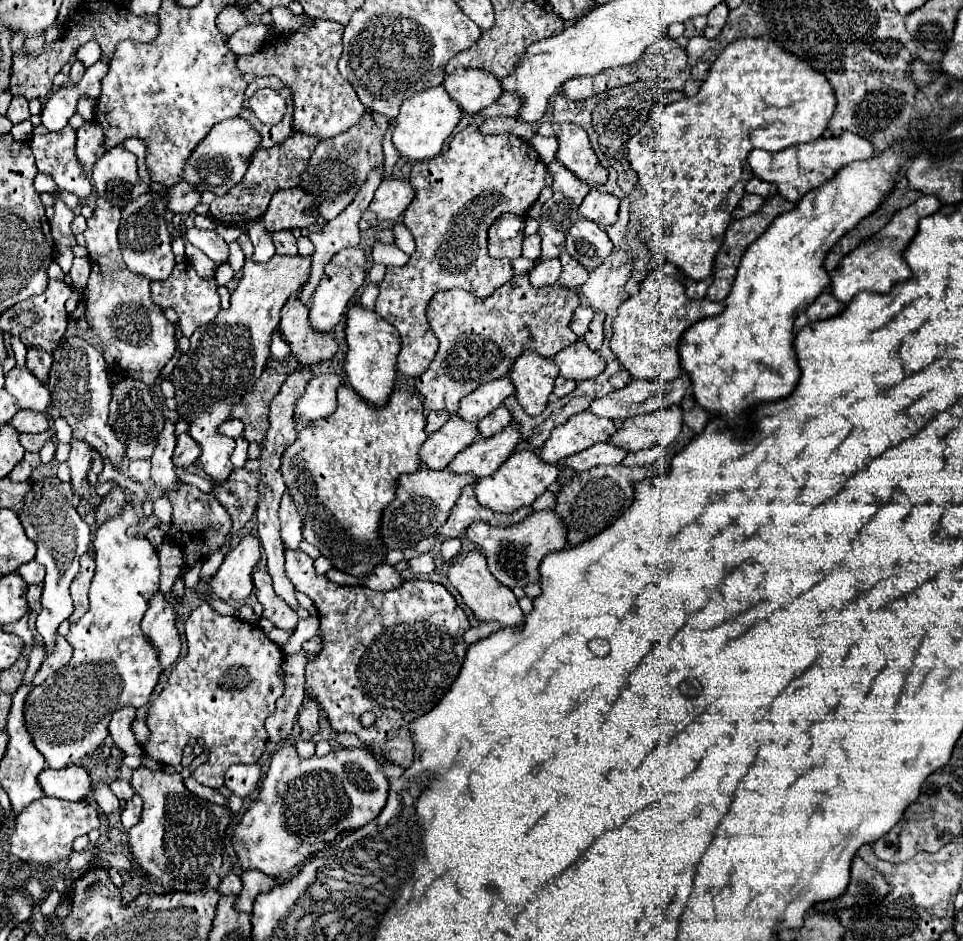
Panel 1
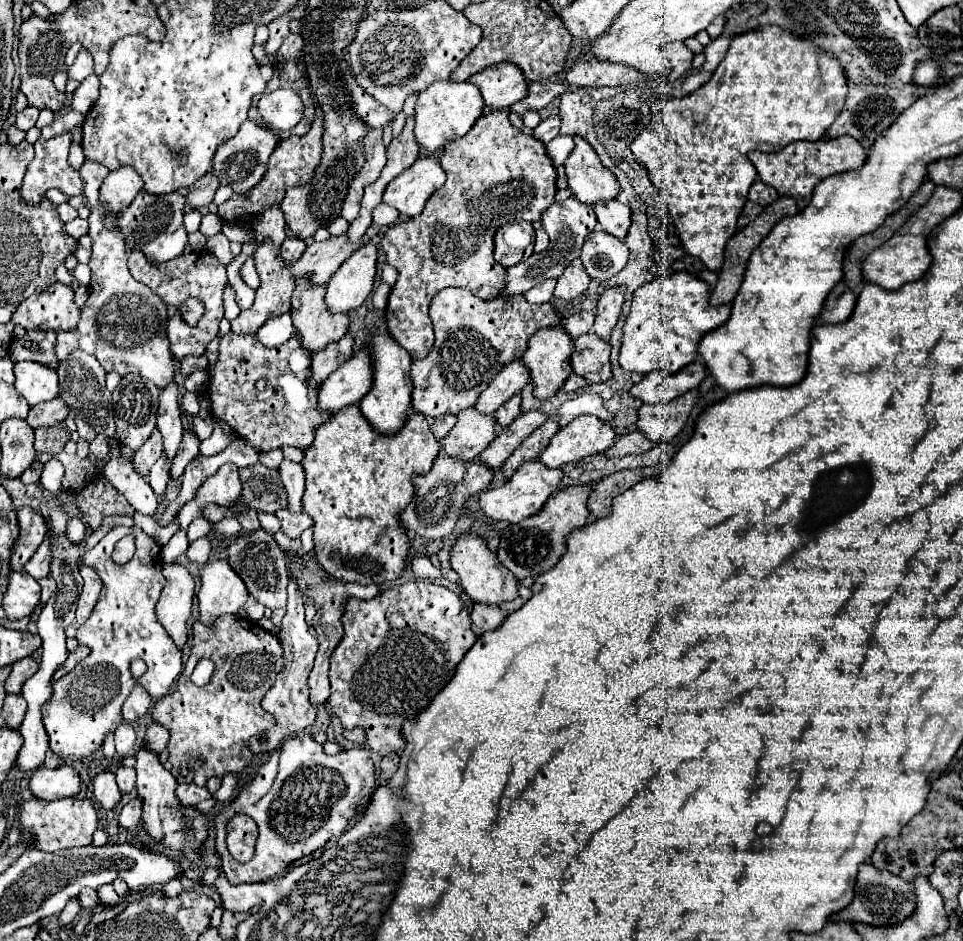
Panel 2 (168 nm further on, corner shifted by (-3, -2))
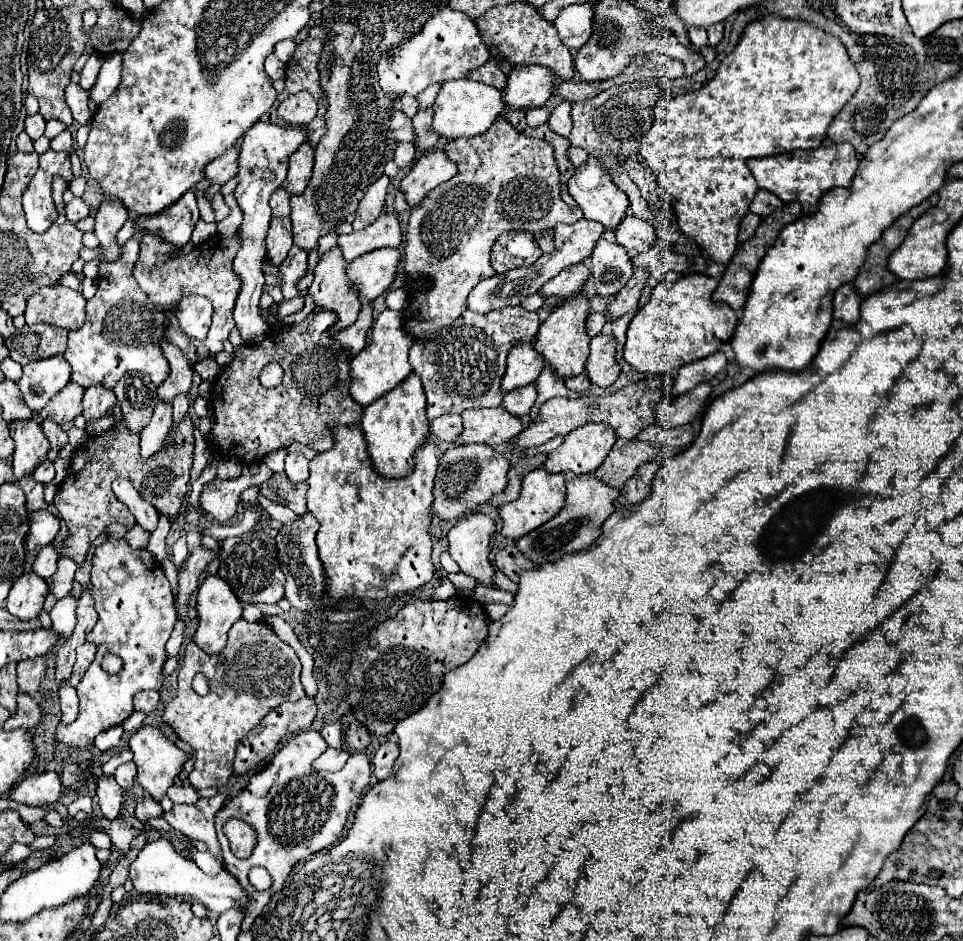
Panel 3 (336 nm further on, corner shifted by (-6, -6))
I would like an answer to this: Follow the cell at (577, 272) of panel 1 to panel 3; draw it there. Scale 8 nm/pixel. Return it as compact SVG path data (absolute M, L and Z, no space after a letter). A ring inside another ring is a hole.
M574 264L566 270L562 270L556 278L552 278L550 282L546 282L542 288L540 288L540 294L544 298L550 298L550 296L558 296L558 298L566 298L566 296L572 296L574 292L582 290L582 286L586 284L590 276L590 270L584 266L584 264Z

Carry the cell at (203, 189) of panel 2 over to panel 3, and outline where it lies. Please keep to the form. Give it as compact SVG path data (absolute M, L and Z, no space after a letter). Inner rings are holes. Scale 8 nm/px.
M240 142L230 148L230 152L224 152L218 156L218 160L212 160L206 166L206 178L212 180L212 184L226 184L232 176L238 174L238 152L240 152Z

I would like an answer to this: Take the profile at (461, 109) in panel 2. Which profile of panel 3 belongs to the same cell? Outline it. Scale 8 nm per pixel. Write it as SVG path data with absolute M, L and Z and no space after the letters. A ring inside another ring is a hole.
M470 78L450 80L442 84L442 90L434 102L434 130L446 138L476 136L486 132L504 108L506 104L502 100L502 90L482 82L474 82Z

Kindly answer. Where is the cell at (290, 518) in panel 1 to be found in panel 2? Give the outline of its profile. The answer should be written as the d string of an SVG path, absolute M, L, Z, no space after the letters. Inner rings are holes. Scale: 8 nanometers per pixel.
M283 460L279 466L279 474L283 480L283 486L287 490L287 510L293 514L301 512L301 496L305 490L305 474L299 462Z

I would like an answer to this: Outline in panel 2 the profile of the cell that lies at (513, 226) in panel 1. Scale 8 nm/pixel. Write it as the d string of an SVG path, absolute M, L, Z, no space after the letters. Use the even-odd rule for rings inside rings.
M529 222L505 224L495 232L495 260L505 268L527 260L533 254L535 228Z

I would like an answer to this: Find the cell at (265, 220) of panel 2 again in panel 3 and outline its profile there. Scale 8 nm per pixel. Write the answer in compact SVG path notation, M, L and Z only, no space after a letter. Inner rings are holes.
M278 188L274 190L274 196L270 196L270 208L272 208L272 216L284 218L290 214L290 194L286 192L286 188Z

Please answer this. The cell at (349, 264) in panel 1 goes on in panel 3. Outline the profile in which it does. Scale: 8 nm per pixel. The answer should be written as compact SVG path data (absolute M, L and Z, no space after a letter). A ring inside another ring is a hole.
M380 248L350 262L348 276L358 288L360 298L374 300L390 288L396 278L400 256L398 248Z

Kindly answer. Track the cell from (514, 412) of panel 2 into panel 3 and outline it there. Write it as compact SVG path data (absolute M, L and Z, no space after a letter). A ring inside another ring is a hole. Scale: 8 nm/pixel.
M528 384L528 386L522 386L522 388L516 388L508 394L504 394L504 400L502 400L502 406L520 416L520 418L526 418L532 404L536 402L536 386L534 384Z

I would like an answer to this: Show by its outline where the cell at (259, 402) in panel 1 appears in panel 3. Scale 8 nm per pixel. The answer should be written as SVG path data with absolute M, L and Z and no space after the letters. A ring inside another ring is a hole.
M314 308L314 312L310 312L298 326L276 326L260 344L242 348L220 372L212 390L214 424L206 440L212 440L222 456L236 456L240 460L254 462L262 460L272 450L288 448L292 442L302 442L316 452L324 452L334 446L334 428L338 424L360 426L364 408L350 396L350 358L342 352L342 346L334 340L334 336L330 336L330 324L334 324L334 320L334 312L318 312L318 308ZM270 362L278 362L284 368L284 378L280 386L266 390L258 376Z

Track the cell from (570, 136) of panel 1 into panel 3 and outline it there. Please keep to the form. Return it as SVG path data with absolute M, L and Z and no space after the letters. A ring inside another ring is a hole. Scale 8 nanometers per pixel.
M590 156L586 164L576 168L576 174L568 180L568 192L578 202L586 220L600 222L606 230L612 230L612 232L616 230L618 222L622 222L622 218L626 216L626 210L630 206L626 194L614 186L614 182L610 180L610 174L606 172L606 168L602 168L602 164L594 156Z

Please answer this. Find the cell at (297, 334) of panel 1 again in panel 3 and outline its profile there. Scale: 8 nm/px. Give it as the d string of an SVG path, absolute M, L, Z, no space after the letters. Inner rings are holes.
M336 246L326 250L314 268L314 282L308 288L318 308L338 314L338 322L332 326L332 334L354 324L362 306L354 284L350 284L346 268L348 262L344 260L342 250Z

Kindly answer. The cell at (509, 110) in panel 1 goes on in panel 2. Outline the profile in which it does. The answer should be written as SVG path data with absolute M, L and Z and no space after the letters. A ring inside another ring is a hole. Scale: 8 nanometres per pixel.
M531 82L529 84L529 92L523 100L515 102L511 106L511 112L523 116L527 110L541 110L545 108L555 96L561 96L563 92L567 92L569 88L561 82Z

